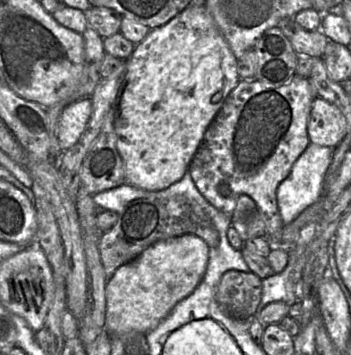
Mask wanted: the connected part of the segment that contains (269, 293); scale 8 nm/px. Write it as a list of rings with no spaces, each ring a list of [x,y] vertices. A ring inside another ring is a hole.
[[[286,265],[281,273],[262,279],[262,298],[254,317],[269,303],[281,301],[291,306],[298,301],[290,273],[291,265]]]

